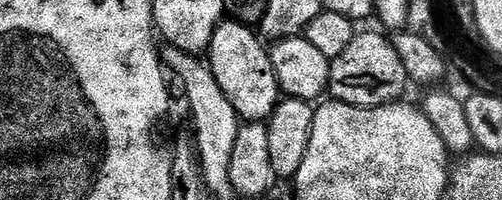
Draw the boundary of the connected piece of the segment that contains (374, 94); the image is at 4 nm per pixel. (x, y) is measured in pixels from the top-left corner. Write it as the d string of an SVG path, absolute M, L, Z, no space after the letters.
M359 32L352 43L348 43L348 51L344 55L333 58L330 63L329 96L346 105L358 105L362 109L375 109L378 105L388 105L399 100L398 97L408 86L408 78L404 71L404 63L396 51L393 40L389 36L381 37L378 33Z

